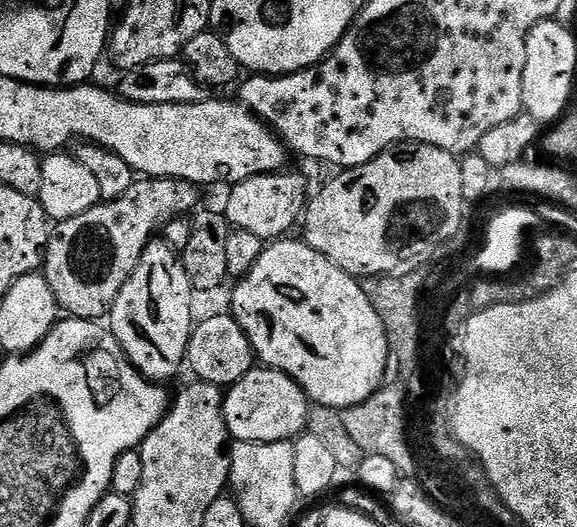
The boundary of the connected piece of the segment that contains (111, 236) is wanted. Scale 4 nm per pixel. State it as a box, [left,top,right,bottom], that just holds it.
[42,178,201,319]

